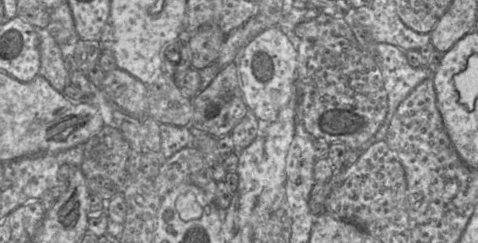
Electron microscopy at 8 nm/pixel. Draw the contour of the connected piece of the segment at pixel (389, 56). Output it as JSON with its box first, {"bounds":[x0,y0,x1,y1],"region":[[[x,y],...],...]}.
{"bounds":[374,43,433,121],"region":[[[375,43],[374,56],[379,64],[388,98],[388,112],[384,121],[392,120],[400,103],[433,72],[426,66],[412,67],[406,54],[397,46]]]}

